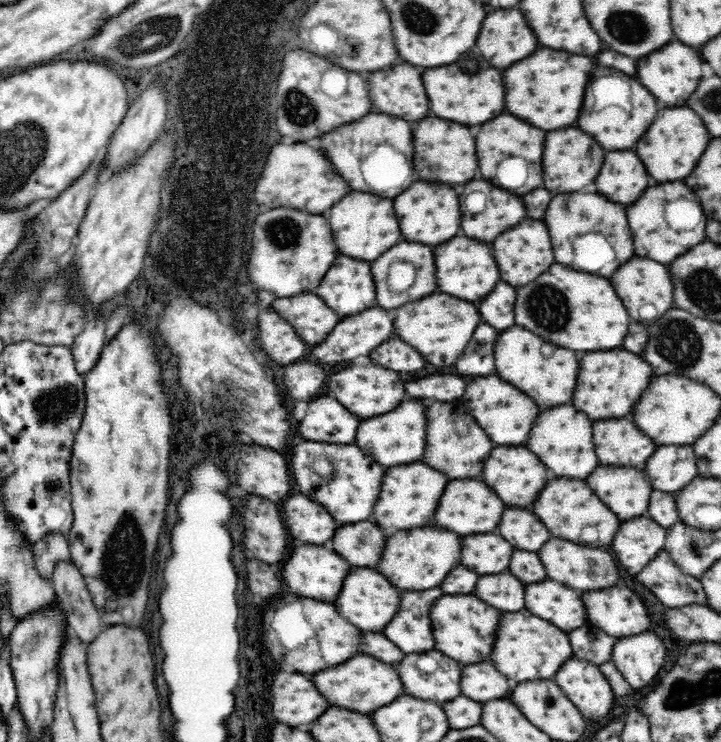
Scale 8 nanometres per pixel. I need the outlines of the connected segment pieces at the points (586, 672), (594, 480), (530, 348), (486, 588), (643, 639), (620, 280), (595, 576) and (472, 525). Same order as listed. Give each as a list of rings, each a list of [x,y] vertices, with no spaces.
[[[568,660],[562,670],[558,670],[558,674],[552,677],[554,682],[562,689],[562,692],[568,697],[574,705],[578,707],[583,718],[588,718],[593,721],[598,721],[600,718],[610,715],[610,710],[614,708],[616,699],[612,696],[612,689],[598,665],[590,664],[586,660]]]
[[[600,466],[586,478],[586,484],[620,520],[642,516],[648,510],[652,486],[636,468]]]
[[[516,324],[502,330],[494,342],[494,368],[495,374],[503,381],[518,386],[526,392],[538,406],[552,408],[558,404],[566,404],[572,398],[576,378],[578,378],[578,358],[572,350],[556,348],[548,358],[542,354],[544,340],[534,336],[532,332]]]
[[[512,574],[480,576],[474,594],[498,610],[516,612],[524,608],[524,584]]]
[[[654,632],[620,638],[614,646],[611,662],[632,689],[642,688],[652,682],[664,666],[666,646]]]
[[[632,258],[632,260],[628,260],[626,264],[622,264],[610,276],[610,282],[612,282],[616,294],[620,296],[620,300],[624,302],[630,318],[636,320],[636,322],[644,322],[642,316],[638,314],[638,310],[644,304],[652,304],[656,308],[658,316],[662,316],[666,310],[672,308],[672,280],[670,280],[668,268],[658,264],[658,262],[652,262],[650,258]]]
[[[552,538],[550,542],[546,542],[542,546],[542,550],[538,550],[538,556],[540,556],[550,580],[556,580],[560,584],[568,584],[570,588],[576,588],[576,590],[608,588],[608,586],[614,586],[618,582],[618,576],[620,576],[614,556],[610,556],[602,548],[586,548],[586,546],[580,546],[574,542]]]
[[[452,480],[446,486],[446,490],[436,506],[434,520],[438,526],[442,526],[446,530],[466,536],[466,534],[482,534],[482,532],[496,530],[496,526],[502,518],[502,512],[504,512],[502,500],[482,480]]]

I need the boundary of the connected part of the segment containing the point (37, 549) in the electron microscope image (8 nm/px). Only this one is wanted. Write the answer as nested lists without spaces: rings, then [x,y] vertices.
[[[46,532],[38,542],[33,543],[33,553],[39,573],[44,579],[51,579],[58,560],[70,561],[67,536],[61,532]]]

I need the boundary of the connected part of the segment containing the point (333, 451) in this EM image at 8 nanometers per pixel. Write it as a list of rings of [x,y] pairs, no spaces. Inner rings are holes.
[[[302,442],[298,446],[294,446],[290,450],[290,468],[292,468],[292,476],[296,480],[296,486],[302,494],[306,494],[310,500],[322,504],[336,520],[336,526],[342,524],[354,524],[354,522],[362,522],[368,520],[380,486],[382,486],[382,478],[386,474],[388,468],[378,466],[370,456],[366,456],[358,446],[334,446],[334,444],[326,444],[326,442]],[[326,456],[328,462],[332,464],[334,472],[332,472],[332,482],[326,484],[314,484],[310,480],[310,466],[316,458]]]

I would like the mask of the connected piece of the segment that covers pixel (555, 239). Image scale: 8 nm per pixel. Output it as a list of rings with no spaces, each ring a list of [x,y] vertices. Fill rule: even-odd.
[[[578,192],[578,194],[558,194],[558,196],[554,196],[554,200],[548,204],[544,222],[550,230],[550,240],[552,240],[556,262],[560,262],[560,264],[572,264],[574,262],[572,238],[584,236],[588,232],[600,232],[602,236],[606,236],[606,240],[616,250],[618,262],[626,262],[628,258],[634,256],[634,244],[632,244],[632,234],[630,234],[628,220],[626,220],[626,208],[622,204],[614,204],[606,198],[602,198],[600,194]]]

